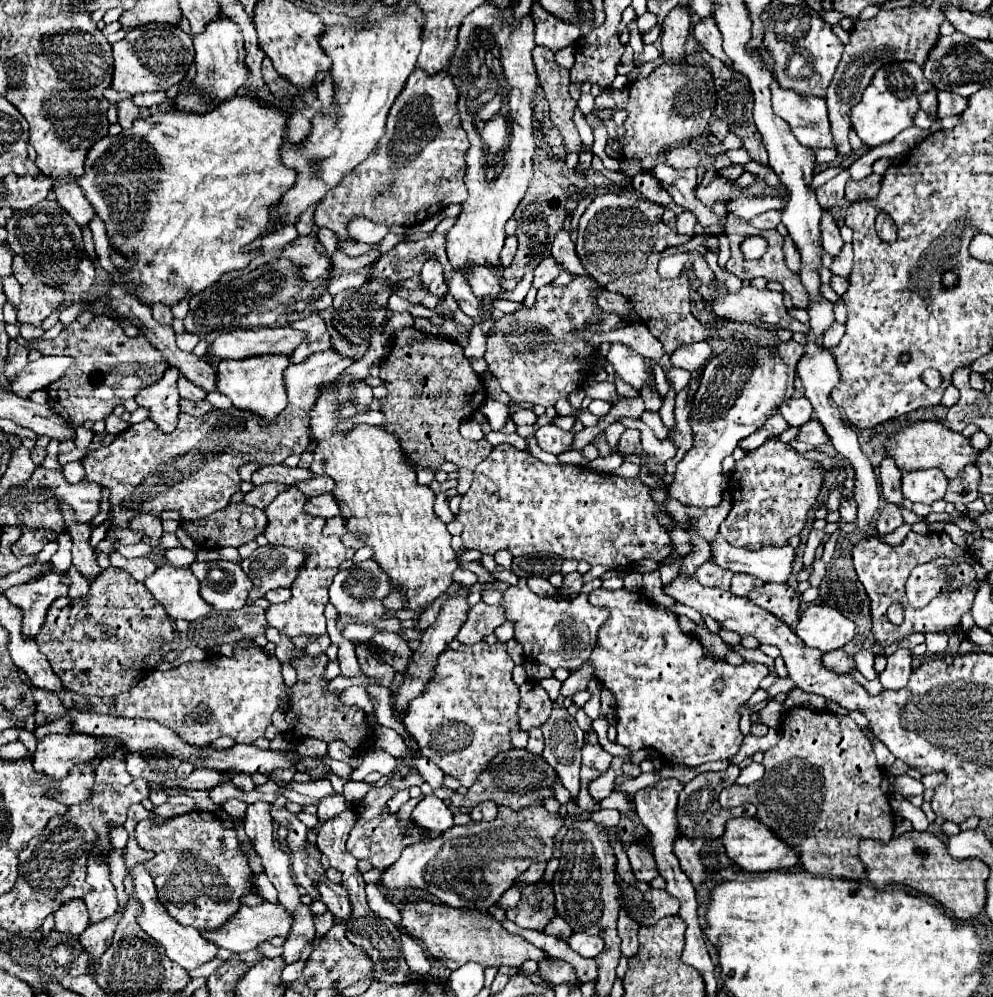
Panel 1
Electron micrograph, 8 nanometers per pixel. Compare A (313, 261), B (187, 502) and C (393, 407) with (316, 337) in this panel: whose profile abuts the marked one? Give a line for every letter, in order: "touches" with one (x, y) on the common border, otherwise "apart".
A: apart
B: touches (310, 356)
C: apart

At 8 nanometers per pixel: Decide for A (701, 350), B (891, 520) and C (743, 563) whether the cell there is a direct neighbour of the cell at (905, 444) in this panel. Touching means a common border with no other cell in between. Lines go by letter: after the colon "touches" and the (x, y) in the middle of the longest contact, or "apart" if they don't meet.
A: apart
B: apart
C: apart

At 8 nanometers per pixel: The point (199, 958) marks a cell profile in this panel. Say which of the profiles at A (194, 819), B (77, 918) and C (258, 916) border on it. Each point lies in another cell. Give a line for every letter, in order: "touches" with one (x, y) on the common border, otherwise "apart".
A: touches (175, 919)
B: apart
C: touches (207, 940)

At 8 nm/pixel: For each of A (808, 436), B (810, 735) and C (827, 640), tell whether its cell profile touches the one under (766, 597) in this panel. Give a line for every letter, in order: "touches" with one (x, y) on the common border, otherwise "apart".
A: apart
B: apart
C: touches (797, 618)

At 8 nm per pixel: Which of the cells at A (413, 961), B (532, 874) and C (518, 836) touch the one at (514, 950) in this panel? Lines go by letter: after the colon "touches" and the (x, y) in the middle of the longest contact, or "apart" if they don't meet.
A: touches (425, 951)
B: apart
C: touches (458, 907)

